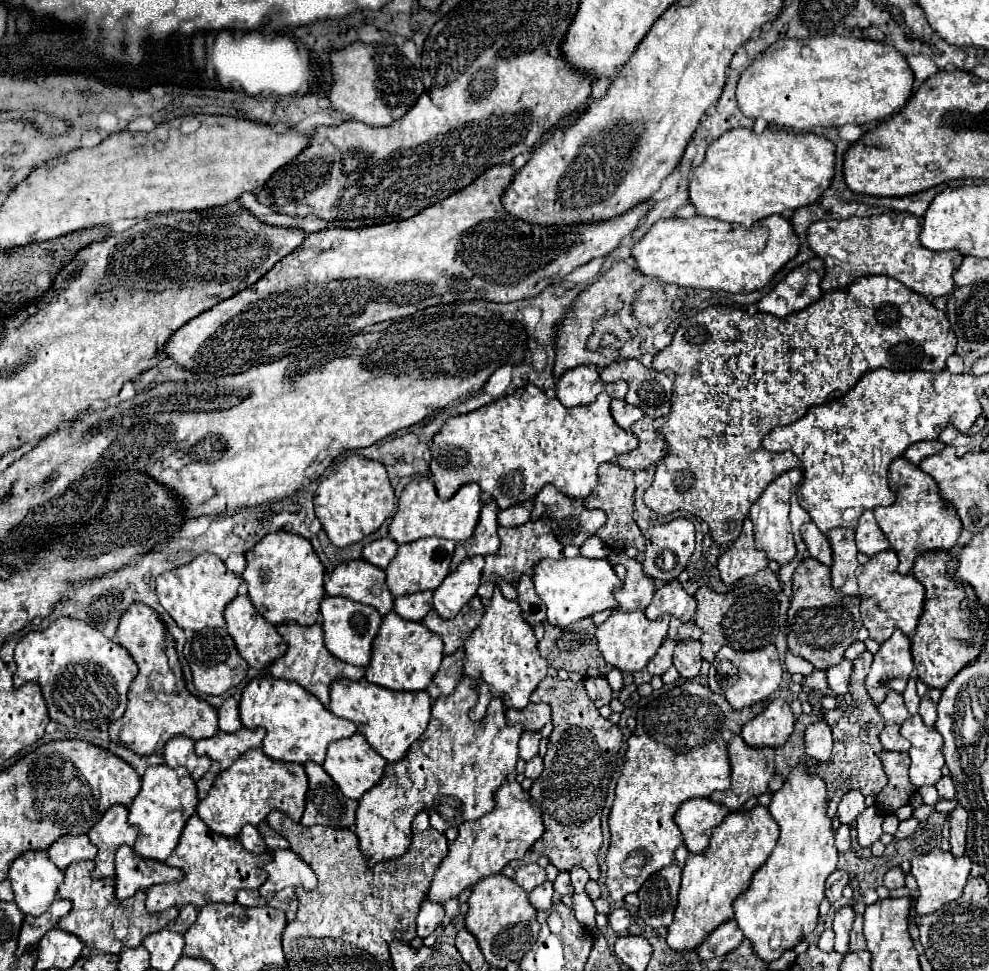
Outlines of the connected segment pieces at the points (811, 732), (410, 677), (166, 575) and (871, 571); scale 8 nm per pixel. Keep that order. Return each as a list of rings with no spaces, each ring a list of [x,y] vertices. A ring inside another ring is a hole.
[[[825,721],[809,725],[804,733],[805,752],[820,762],[827,762],[833,748],[833,736]]]
[[[394,611],[384,615],[380,631],[372,643],[372,661],[366,679],[392,691],[426,691],[444,659],[442,637],[418,621],[406,621]]]
[[[202,553],[194,561],[158,575],[156,593],[160,605],[170,613],[178,627],[200,631],[204,627],[224,627],[222,611],[236,597],[242,581],[244,579],[232,573],[222,559],[212,553]]]
[[[892,549],[872,555],[866,565],[858,565],[856,569],[862,599],[860,603],[862,621],[864,627],[870,631],[870,639],[874,639],[876,643],[884,643],[894,629],[900,629],[906,637],[912,637],[918,625],[918,617],[922,613],[922,601],[924,601],[922,583],[912,573],[900,575],[896,569],[898,569],[898,555]]]

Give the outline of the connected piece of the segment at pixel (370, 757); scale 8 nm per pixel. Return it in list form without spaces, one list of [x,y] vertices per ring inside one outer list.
[[[354,733],[352,737],[346,737],[342,741],[334,741],[328,747],[326,761],[322,767],[336,781],[336,785],[340,787],[340,791],[346,797],[360,799],[368,789],[372,789],[380,781],[380,777],[384,773],[384,765],[386,765],[386,759],[382,755],[378,755],[360,733]]]

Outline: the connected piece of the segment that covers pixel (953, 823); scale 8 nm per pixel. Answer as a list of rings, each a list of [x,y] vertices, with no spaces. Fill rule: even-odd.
[[[958,805],[950,813],[950,851],[954,857],[964,855],[966,847],[966,827],[968,827],[968,813],[962,805]]]

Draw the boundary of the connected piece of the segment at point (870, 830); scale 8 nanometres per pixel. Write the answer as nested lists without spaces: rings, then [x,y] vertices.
[[[866,807],[856,819],[858,843],[862,847],[870,847],[882,835],[882,813],[876,807]]]

